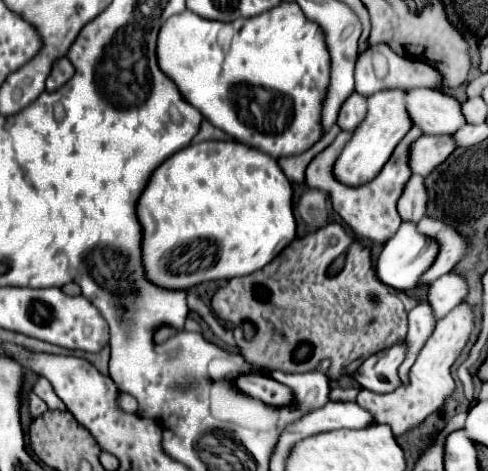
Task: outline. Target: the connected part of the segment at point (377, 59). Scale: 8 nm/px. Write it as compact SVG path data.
M387 45L369 47L365 53L359 55L355 67L355 91L363 97L369 97L377 91L385 89L409 89L409 87L429 87L441 89L441 75L435 73L429 65L421 61L407 61L405 57L397 57Z

